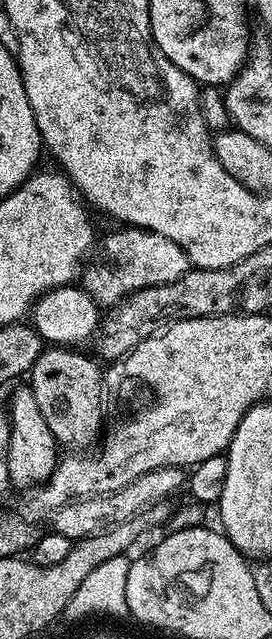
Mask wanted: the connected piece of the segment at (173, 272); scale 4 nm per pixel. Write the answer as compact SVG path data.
M120 226L117 229L117 232L99 241L94 259L82 273L82 286L95 298L97 304L118 304L132 292L174 282L190 271L188 255L182 246L178 246L178 242L170 242L170 238L162 238L162 234L145 228Z

